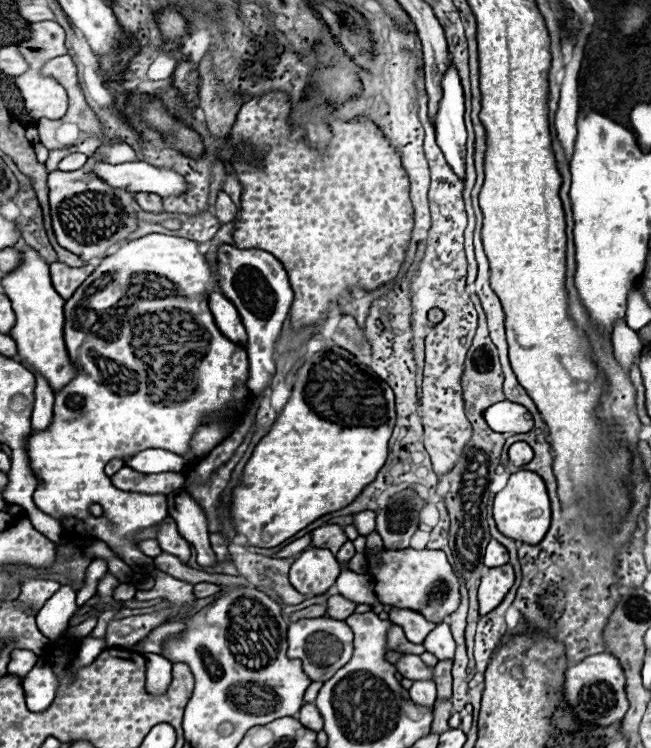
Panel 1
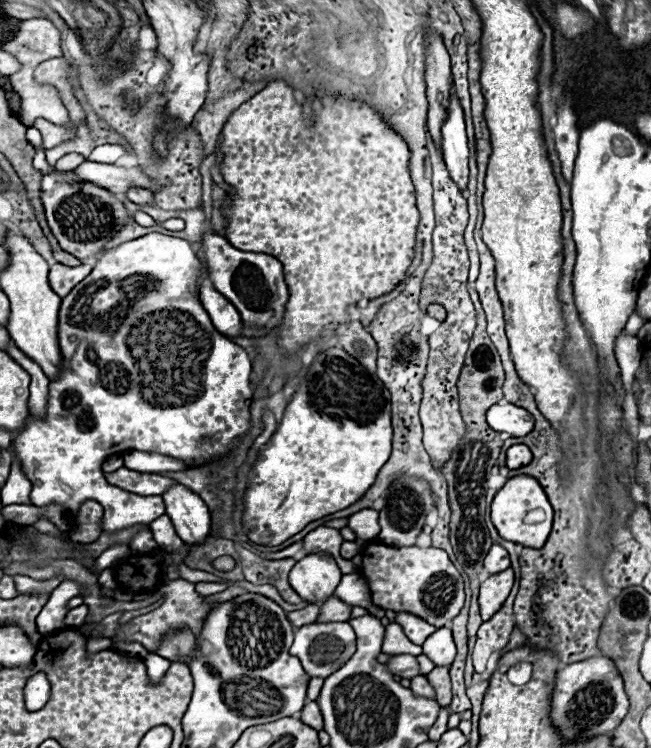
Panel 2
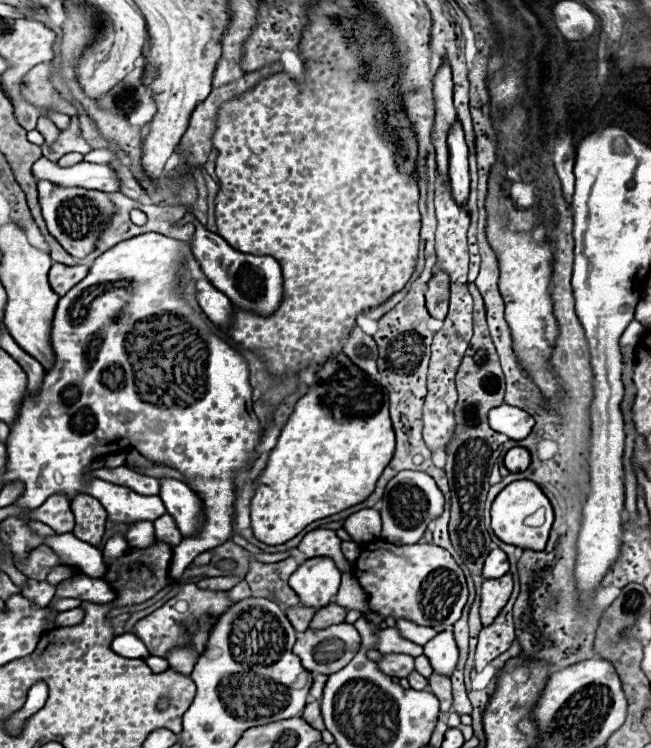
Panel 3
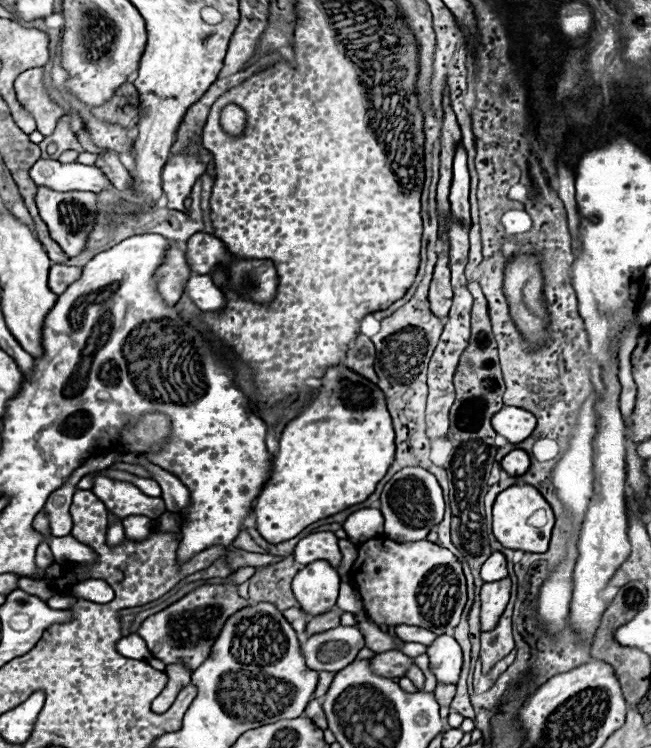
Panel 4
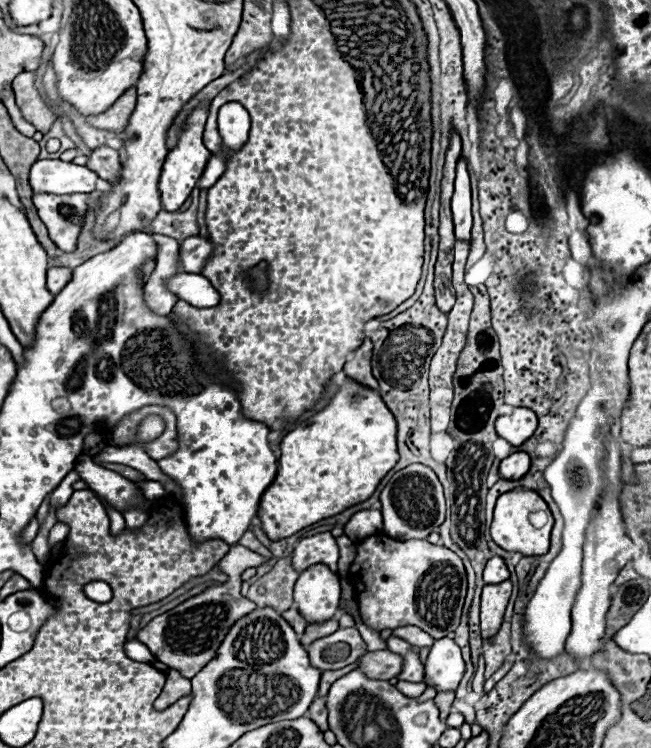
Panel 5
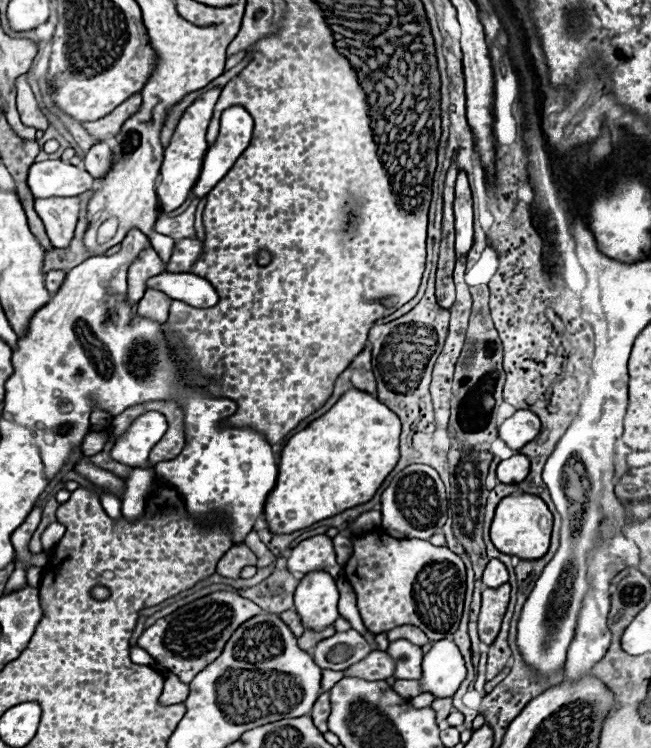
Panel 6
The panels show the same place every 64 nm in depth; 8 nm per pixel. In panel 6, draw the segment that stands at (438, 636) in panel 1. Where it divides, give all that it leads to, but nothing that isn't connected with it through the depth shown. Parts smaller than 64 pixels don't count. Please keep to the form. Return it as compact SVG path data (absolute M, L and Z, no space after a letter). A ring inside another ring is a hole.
M446 638L434 642L422 662L422 692L434 694L434 698L448 698L456 694L464 678L466 668L458 646Z

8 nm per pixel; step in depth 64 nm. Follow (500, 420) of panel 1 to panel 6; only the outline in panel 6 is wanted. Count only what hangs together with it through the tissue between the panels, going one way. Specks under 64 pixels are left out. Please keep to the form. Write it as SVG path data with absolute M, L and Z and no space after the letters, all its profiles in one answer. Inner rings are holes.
M516 410L498 426L498 436L518 452L540 434L540 420L530 410Z

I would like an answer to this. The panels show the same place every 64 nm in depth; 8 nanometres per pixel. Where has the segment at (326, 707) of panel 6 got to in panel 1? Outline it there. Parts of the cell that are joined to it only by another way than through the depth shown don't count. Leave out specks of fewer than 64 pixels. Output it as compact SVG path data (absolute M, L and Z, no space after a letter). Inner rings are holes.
M304 704L302 710L300 710L300 714L298 714L298 720L300 720L304 726L312 728L314 732L320 732L320 730L322 730L322 716L320 716L320 712L316 710L314 704Z

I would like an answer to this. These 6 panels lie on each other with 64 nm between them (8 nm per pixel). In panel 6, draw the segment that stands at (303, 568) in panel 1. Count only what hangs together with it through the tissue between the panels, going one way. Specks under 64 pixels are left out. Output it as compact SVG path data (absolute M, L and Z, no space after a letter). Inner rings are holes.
M310 572L304 576L294 594L296 612L306 630L324 630L334 624L338 614L338 588L326 572Z

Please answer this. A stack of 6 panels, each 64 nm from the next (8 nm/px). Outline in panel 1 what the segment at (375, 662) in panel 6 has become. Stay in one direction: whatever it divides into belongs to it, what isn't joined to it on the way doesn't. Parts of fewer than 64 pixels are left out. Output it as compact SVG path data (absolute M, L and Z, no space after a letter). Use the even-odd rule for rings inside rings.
M404 654L394 666L408 680L432 680L432 668L428 668L416 654Z

